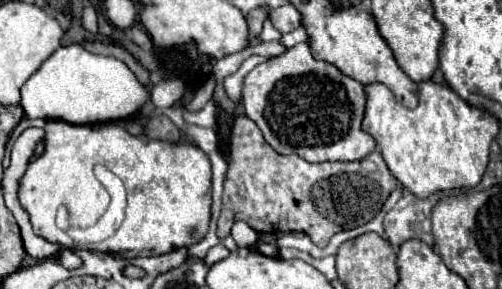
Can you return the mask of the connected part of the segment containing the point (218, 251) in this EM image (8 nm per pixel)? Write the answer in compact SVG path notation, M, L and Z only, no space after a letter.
M215 245L213 249L209 249L209 253L207 253L207 257L203 261L205 261L205 265L213 265L213 263L225 259L227 255L229 255L229 251L223 245Z

